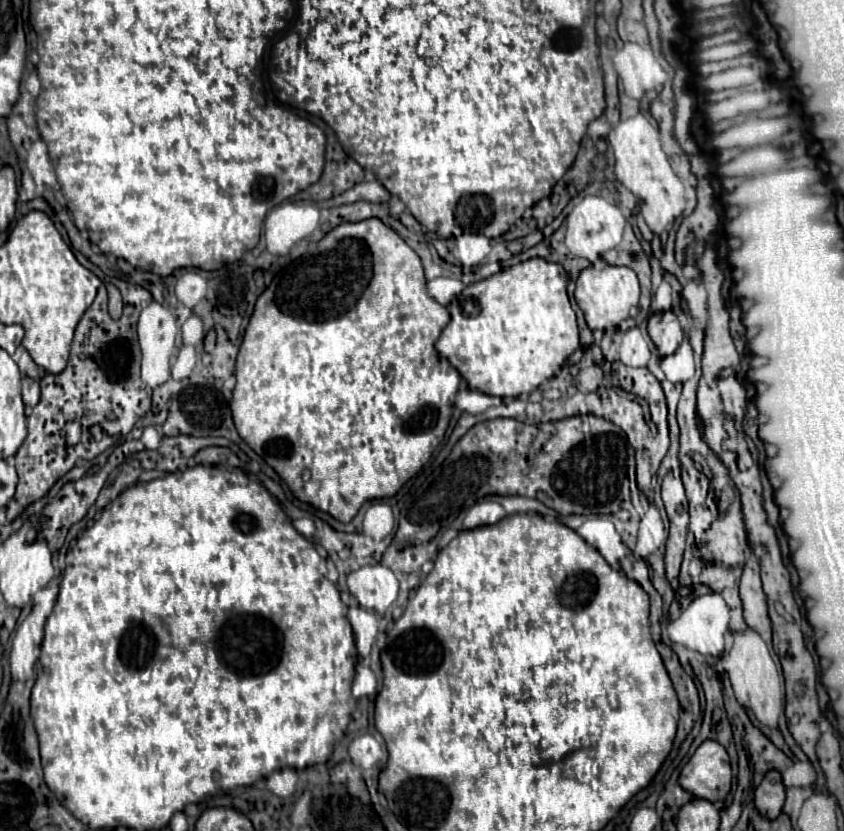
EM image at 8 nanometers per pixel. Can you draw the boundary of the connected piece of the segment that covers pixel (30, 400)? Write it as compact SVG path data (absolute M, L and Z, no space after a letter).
M23 378L23 404L27 410L31 410L33 406L37 406L39 402L39 382L33 378Z

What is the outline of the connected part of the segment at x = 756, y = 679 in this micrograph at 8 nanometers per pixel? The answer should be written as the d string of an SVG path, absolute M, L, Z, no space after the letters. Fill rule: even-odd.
M749 626L745 630L735 632L733 648L725 660L725 672L729 674L729 680L731 680L731 686L733 686L733 692L739 704L749 708L761 724L775 728L779 714L783 710L783 704L785 704L785 696L781 692L777 666L769 654L765 640L759 636L759 632L751 630Z

